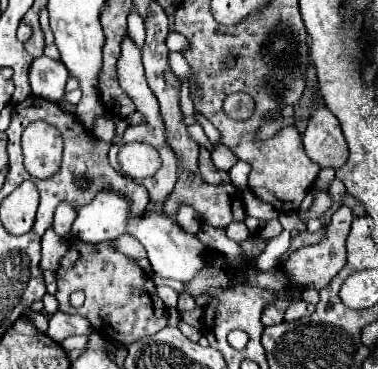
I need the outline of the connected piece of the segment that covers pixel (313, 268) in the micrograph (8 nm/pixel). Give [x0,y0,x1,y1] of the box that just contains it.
[283,206,353,290]

